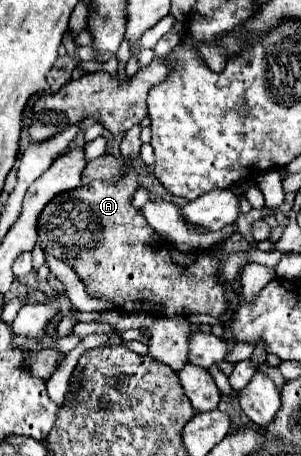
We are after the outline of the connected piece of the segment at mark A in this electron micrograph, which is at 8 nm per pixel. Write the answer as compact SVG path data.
M131 171L115 185L95 181L89 187L79 187L55 197L45 207L45 213L41 213L41 249L73 265L73 271L85 283L89 295L109 299L115 309L123 309L125 313L147 311L169 317L189 317L199 313L211 317L223 315L227 309L225 289L239 293L241 283L223 283L219 271L227 255L249 251L247 239L241 233L231 235L223 245L223 251L203 251L203 263L199 255L185 255L171 247L155 249L145 245L153 237L153 229L131 205L137 181L137 173Z

